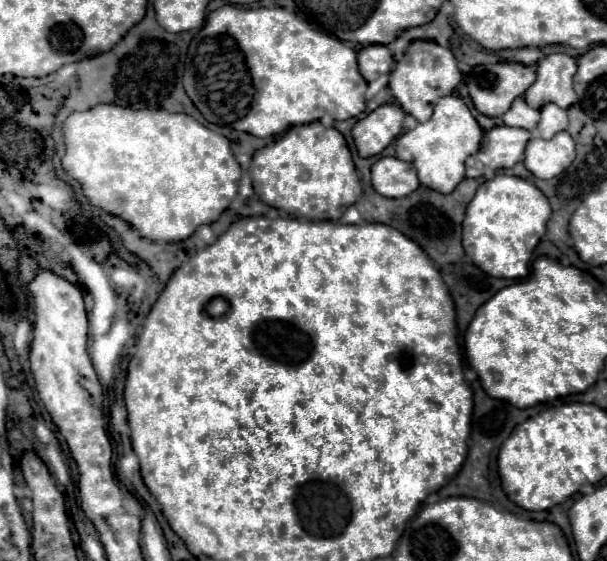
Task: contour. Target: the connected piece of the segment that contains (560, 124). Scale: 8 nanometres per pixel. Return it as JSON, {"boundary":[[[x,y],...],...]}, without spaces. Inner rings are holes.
{"boundary":[[[547,103],[541,107],[541,121],[537,125],[537,135],[543,139],[551,139],[555,133],[567,129],[567,111],[557,107],[555,103]]]}

